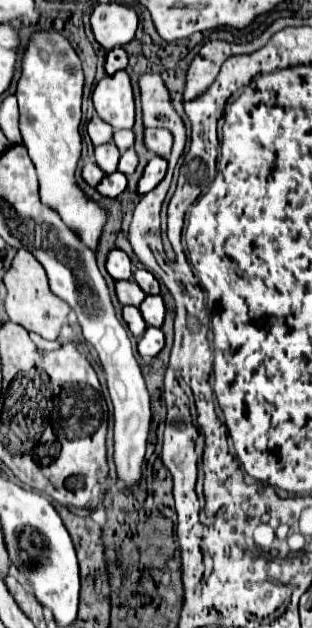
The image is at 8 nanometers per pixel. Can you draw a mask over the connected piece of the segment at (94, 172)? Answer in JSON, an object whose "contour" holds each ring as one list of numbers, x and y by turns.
{"contour":[[88,162,84,168,82,168,82,178,84,178,84,182,86,184,90,184,90,186,96,186,102,178,104,178,104,172,96,166,96,164,92,164,92,162]]}

